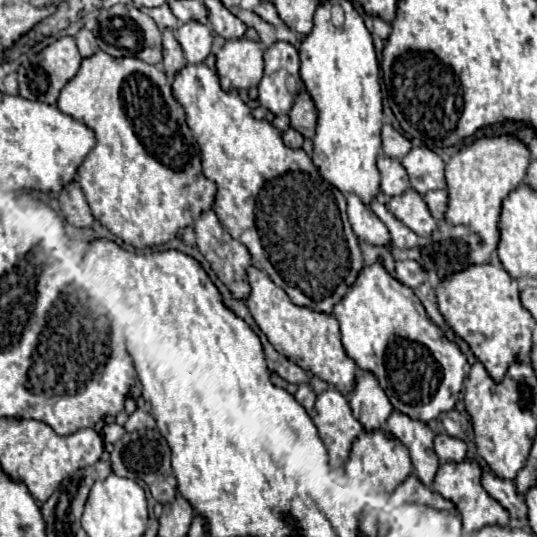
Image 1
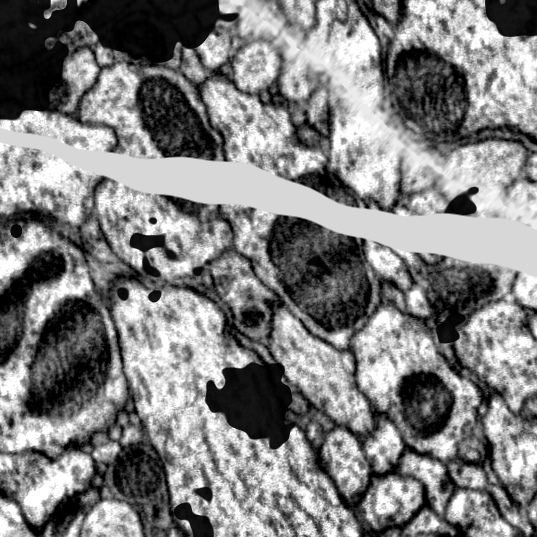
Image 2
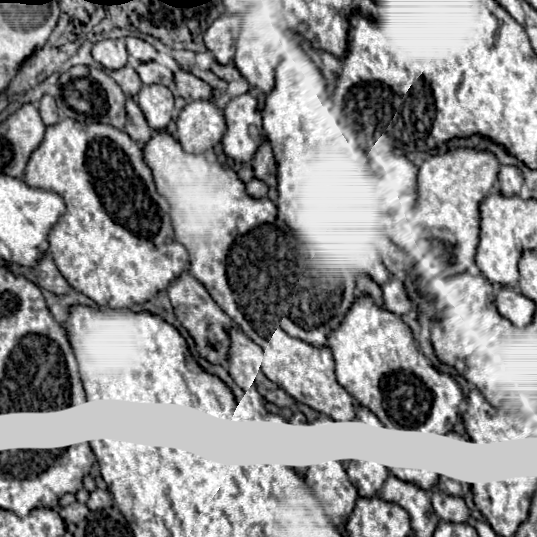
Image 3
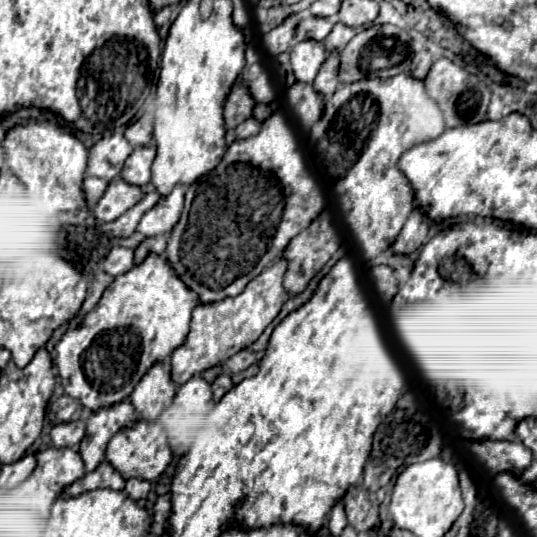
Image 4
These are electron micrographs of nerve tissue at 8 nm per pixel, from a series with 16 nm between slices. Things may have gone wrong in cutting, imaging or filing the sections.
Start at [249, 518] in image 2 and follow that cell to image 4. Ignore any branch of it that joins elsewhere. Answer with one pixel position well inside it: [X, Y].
[281, 448]

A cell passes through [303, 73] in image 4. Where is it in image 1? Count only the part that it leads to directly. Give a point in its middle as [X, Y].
[196, 39]

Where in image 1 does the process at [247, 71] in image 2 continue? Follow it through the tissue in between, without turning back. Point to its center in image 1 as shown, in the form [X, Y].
[240, 64]

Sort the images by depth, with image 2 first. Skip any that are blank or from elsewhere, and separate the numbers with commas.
2, 3, 4, 1

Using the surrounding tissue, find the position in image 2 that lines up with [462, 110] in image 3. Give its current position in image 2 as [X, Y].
[493, 102]

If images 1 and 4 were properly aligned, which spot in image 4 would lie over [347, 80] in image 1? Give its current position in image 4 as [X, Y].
[192, 69]

